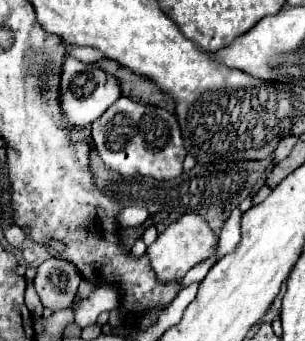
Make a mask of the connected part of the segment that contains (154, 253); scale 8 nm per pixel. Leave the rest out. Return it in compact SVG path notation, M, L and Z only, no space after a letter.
M187 213L181 219L177 219L175 223L171 223L159 237L157 241L147 247L147 257L149 257L149 265L157 275L159 283L173 283L185 277L185 273L197 265L199 261L211 257L217 249L217 239L211 233L209 225L203 221L203 217L195 215L195 213Z

